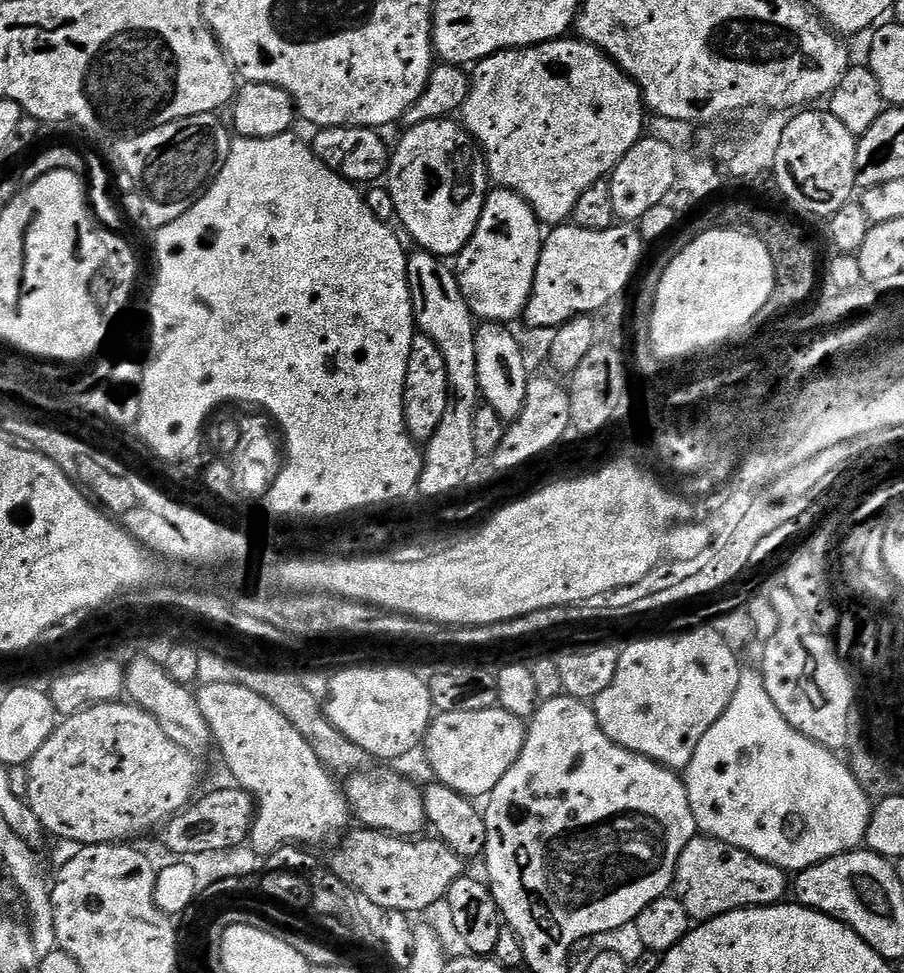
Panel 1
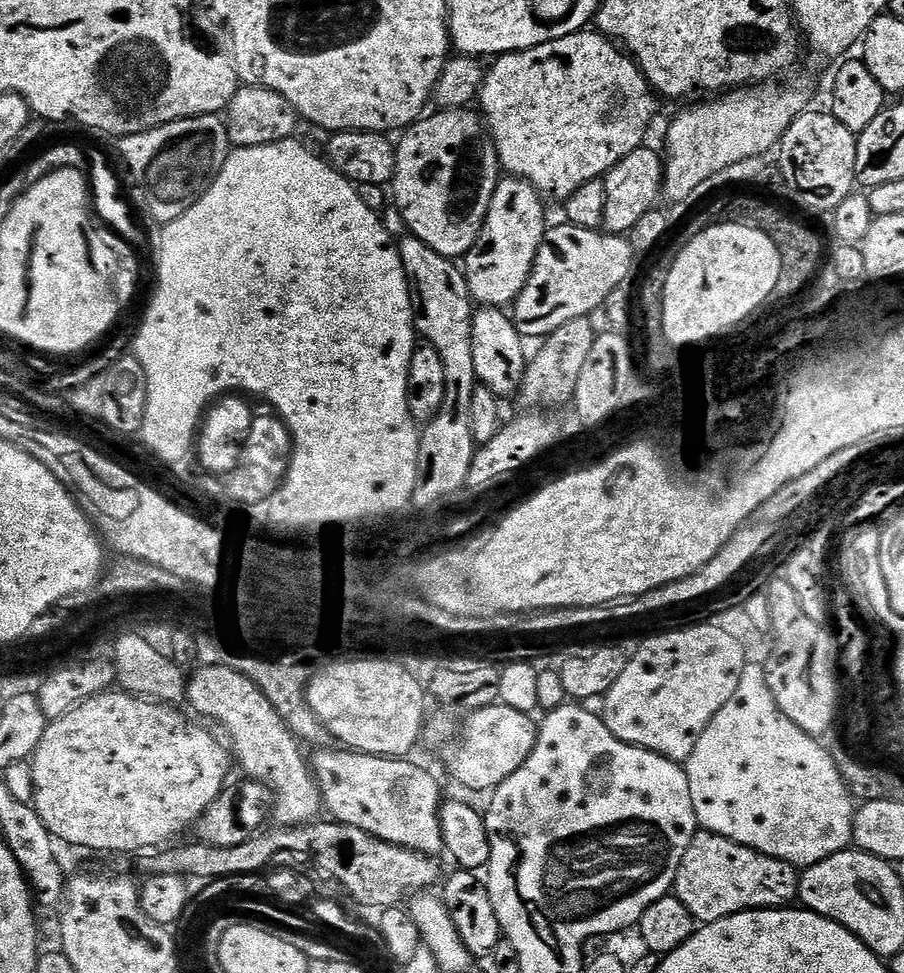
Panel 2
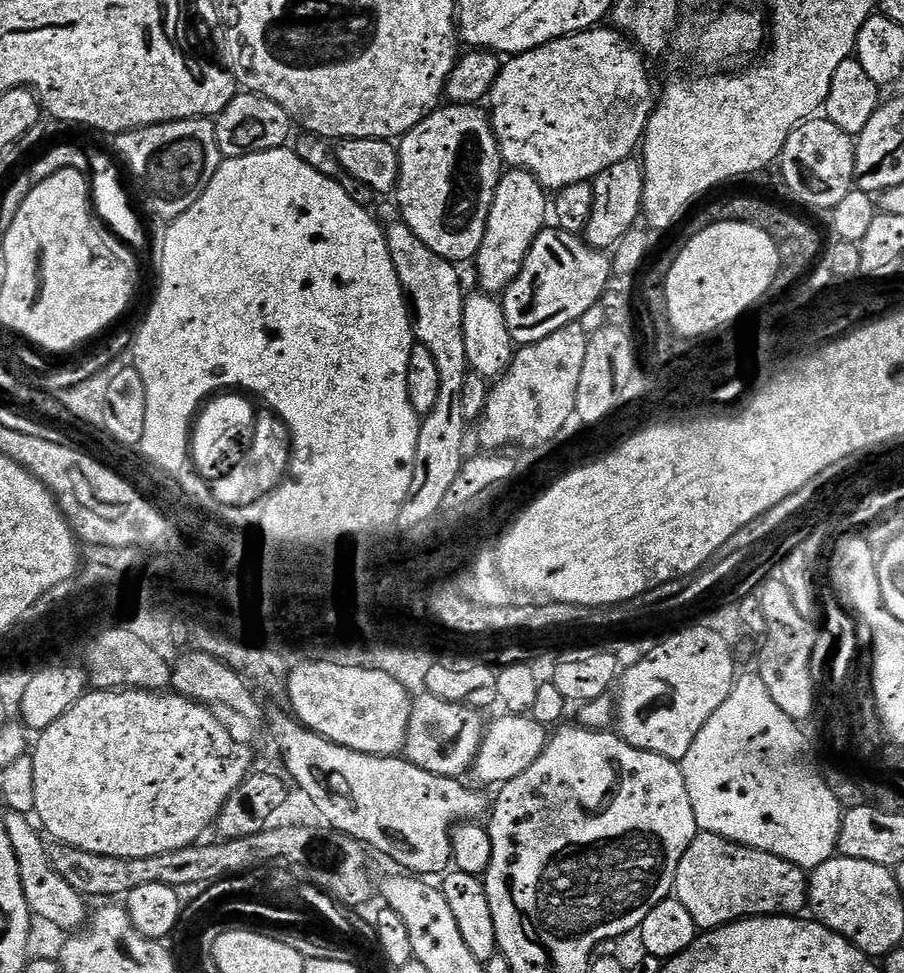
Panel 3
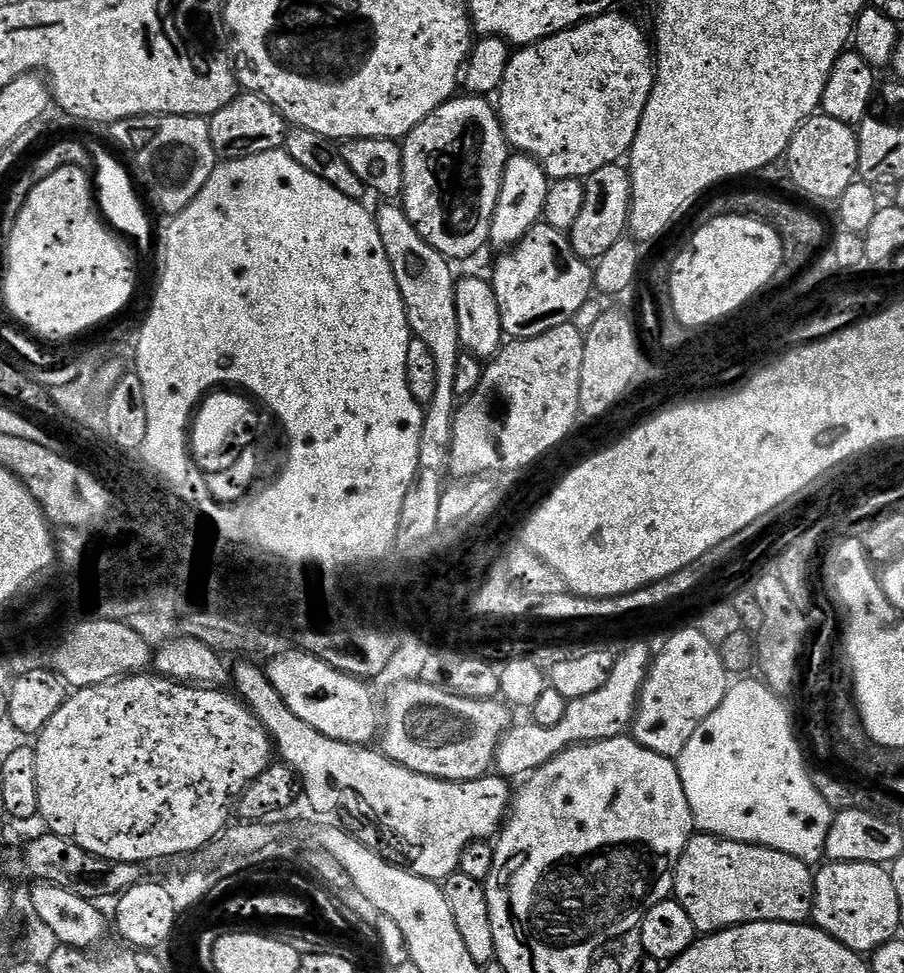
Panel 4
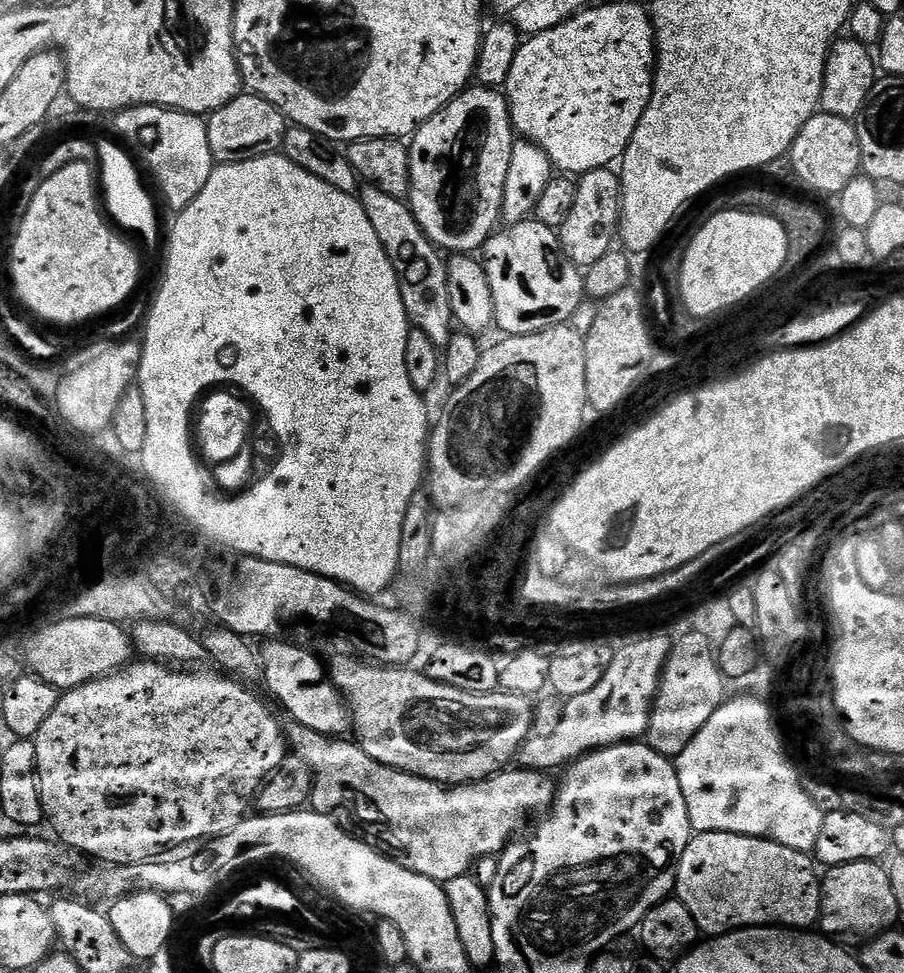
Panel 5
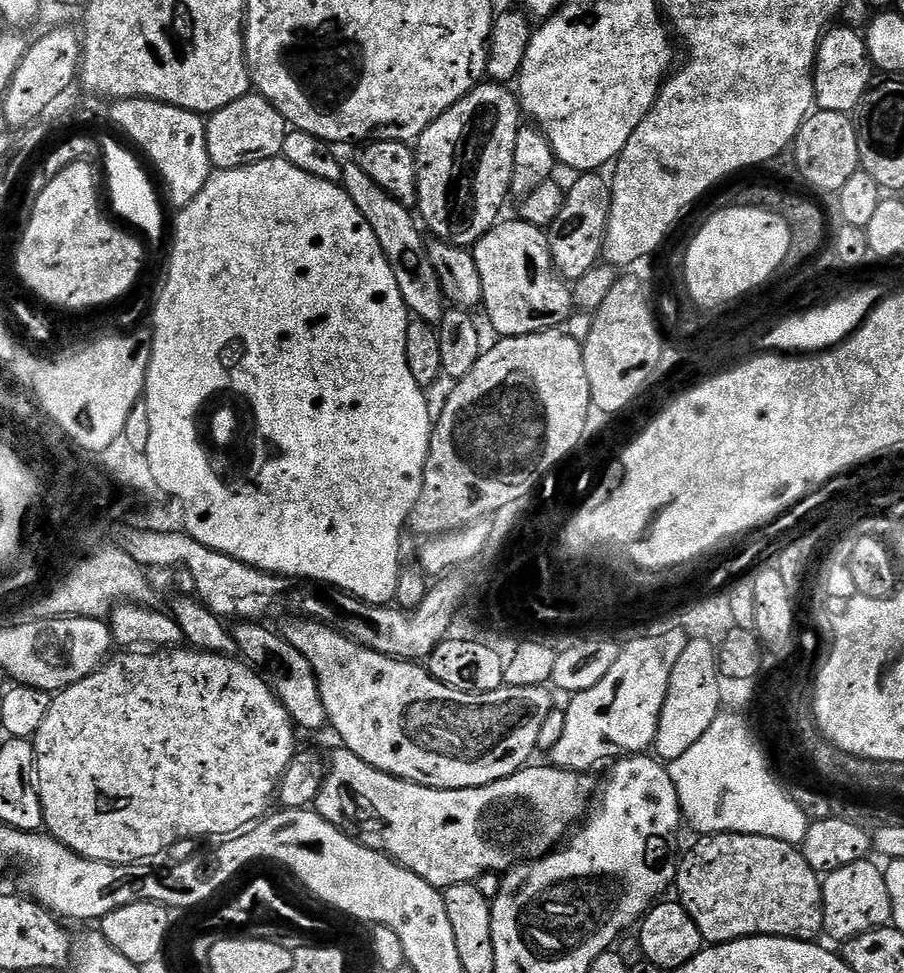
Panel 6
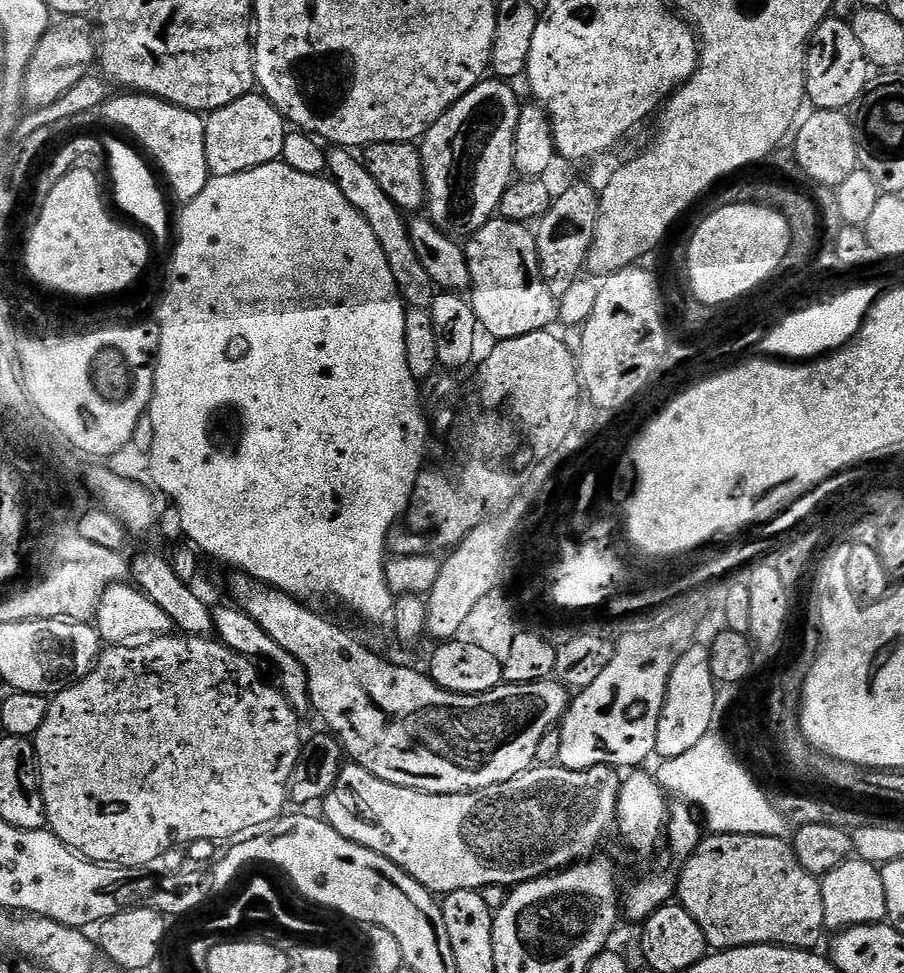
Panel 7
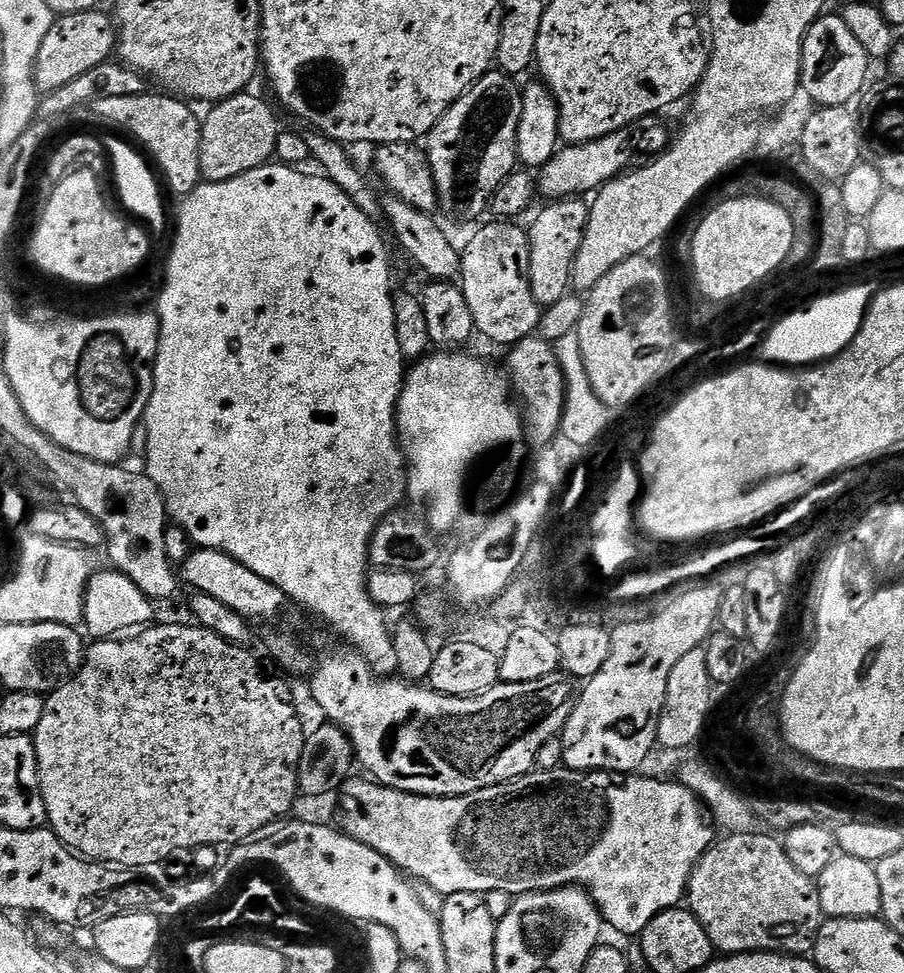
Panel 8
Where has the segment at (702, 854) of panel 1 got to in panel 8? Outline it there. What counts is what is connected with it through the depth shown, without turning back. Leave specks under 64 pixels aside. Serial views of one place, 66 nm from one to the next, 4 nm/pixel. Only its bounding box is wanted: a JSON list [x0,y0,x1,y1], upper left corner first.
[686,830,826,956]

